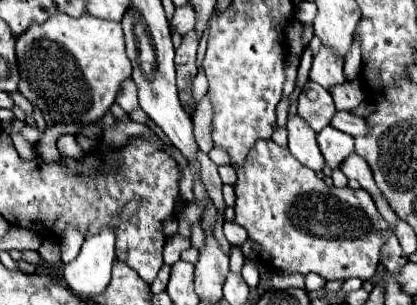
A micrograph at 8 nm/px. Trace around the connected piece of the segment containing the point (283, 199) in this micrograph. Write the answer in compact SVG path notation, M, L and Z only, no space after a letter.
M257 141L251 149L247 163L237 171L237 201L235 223L247 229L249 237L261 245L263 257L271 267L287 273L317 273L329 279L371 279L379 265L379 253L389 237L387 221L377 211L373 199L363 189L337 189L327 187L315 171L301 165L287 147L279 147L273 141Z

